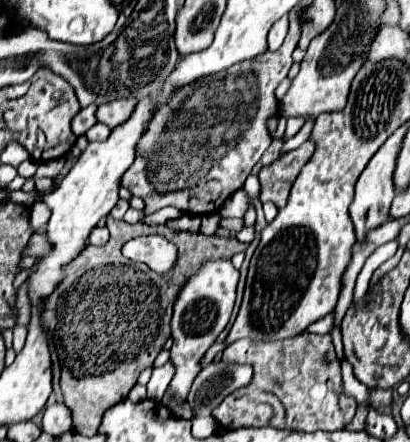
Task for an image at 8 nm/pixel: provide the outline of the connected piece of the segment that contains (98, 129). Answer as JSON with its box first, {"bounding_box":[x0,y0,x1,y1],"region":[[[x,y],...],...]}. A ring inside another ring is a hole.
{"bounding_box":[87,124,111,142],"region":[[[93,124],[89,130],[87,130],[87,138],[93,142],[93,140],[103,140],[103,138],[107,138],[107,134],[111,132],[111,128],[109,126],[105,126],[105,124]]]}

